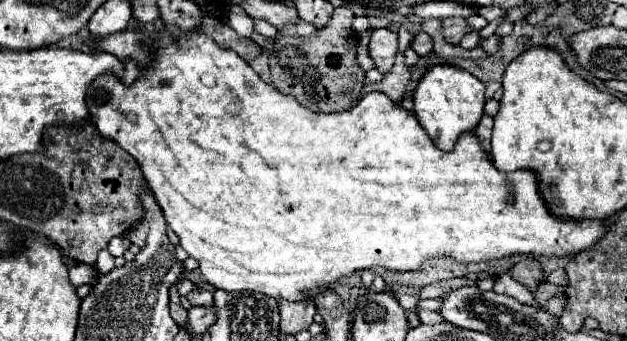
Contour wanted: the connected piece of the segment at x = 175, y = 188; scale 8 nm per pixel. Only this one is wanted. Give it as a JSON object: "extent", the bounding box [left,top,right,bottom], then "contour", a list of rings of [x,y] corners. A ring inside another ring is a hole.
{"extent":[86,26,608,300],"contour":[[[158,26],[154,32],[146,30],[124,30],[110,34],[108,38],[90,36],[88,38],[90,48],[104,50],[118,60],[134,60],[140,68],[140,76],[134,84],[124,86],[120,78],[112,76],[112,72],[106,72],[90,84],[86,90],[86,106],[92,116],[92,122],[96,124],[98,132],[106,140],[114,140],[122,150],[126,150],[142,168],[144,178],[160,204],[164,218],[168,226],[176,232],[180,238],[180,246],[200,262],[200,272],[206,278],[208,284],[214,284],[214,288],[222,288],[228,292],[262,292],[266,296],[274,296],[278,300],[302,300],[308,296],[314,296],[320,286],[328,286],[330,282],[336,282],[340,276],[354,274],[364,268],[386,268],[396,272],[414,272],[420,270],[420,266],[434,256],[452,256],[458,262],[484,262],[484,260],[496,260],[506,258],[514,254],[538,254],[538,256],[566,256],[576,254],[580,250],[592,248],[606,232],[608,226],[602,220],[580,220],[580,222],[566,222],[560,218],[554,218],[544,200],[538,194],[538,180],[534,172],[518,170],[504,176],[496,166],[490,162],[486,152],[480,148],[480,142],[476,134],[468,132],[458,142],[454,152],[442,152],[436,148],[436,144],[428,138],[428,134],[422,130],[420,122],[414,118],[414,112],[406,110],[400,104],[394,104],[386,94],[382,92],[370,92],[366,94],[352,110],[338,112],[338,114],[316,114],[298,104],[298,100],[278,92],[270,84],[266,84],[246,60],[242,60],[234,50],[220,48],[214,40],[210,40],[204,34],[198,32],[182,32],[178,26]],[[508,196],[514,196],[514,202],[508,204]]]}

